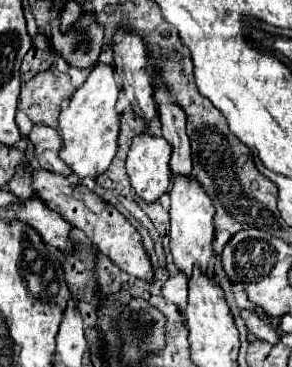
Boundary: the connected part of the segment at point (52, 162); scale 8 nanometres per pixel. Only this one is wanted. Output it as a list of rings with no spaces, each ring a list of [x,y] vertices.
[[[35,124],[29,134],[29,140],[35,146],[35,160],[41,168],[57,172],[57,174],[65,174],[65,176],[71,174],[65,162],[61,162],[61,158],[57,156],[57,150],[61,148],[59,130],[43,126],[43,124]]]

